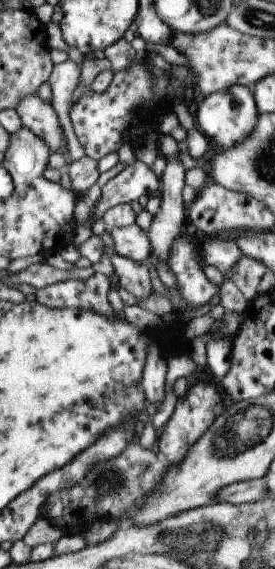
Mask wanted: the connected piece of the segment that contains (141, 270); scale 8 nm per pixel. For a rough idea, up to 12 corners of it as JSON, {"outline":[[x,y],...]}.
{"outline":[[106,246],[119,285],[138,302],[153,290],[144,262]]}

